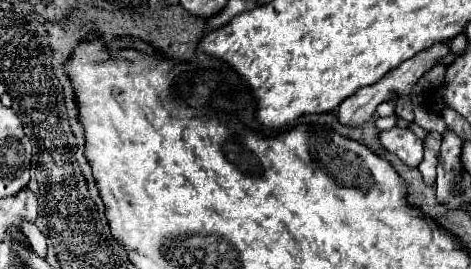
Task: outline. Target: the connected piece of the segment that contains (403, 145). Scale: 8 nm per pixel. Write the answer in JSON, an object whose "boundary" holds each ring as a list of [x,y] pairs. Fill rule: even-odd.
{"boundary":[[[392,127],[388,131],[380,131],[380,143],[410,167],[418,167],[422,161],[422,141],[410,129]]]}

